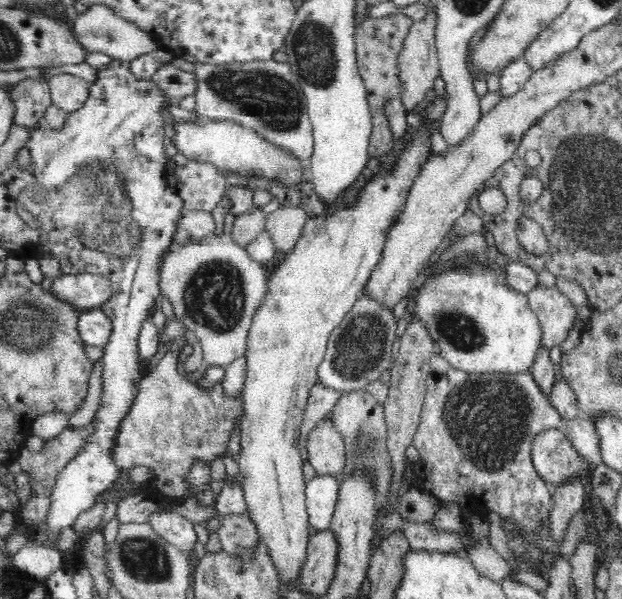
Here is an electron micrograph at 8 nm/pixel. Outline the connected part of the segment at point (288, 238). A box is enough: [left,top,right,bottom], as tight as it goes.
[265,205,306,253]

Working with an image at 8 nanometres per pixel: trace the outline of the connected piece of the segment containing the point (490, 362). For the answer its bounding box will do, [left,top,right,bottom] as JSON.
[415,264,543,374]

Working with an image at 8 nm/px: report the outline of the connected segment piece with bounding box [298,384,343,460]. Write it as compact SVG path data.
M314 384L310 390L310 396L306 401L306 408L302 413L302 422L300 422L300 442L298 442L298 451L302 460L307 460L307 440L309 432L324 417L329 416L336 402L343 392L336 392L330 388L322 388Z

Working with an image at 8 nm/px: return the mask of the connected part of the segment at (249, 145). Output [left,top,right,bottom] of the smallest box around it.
[172,121,302,184]

